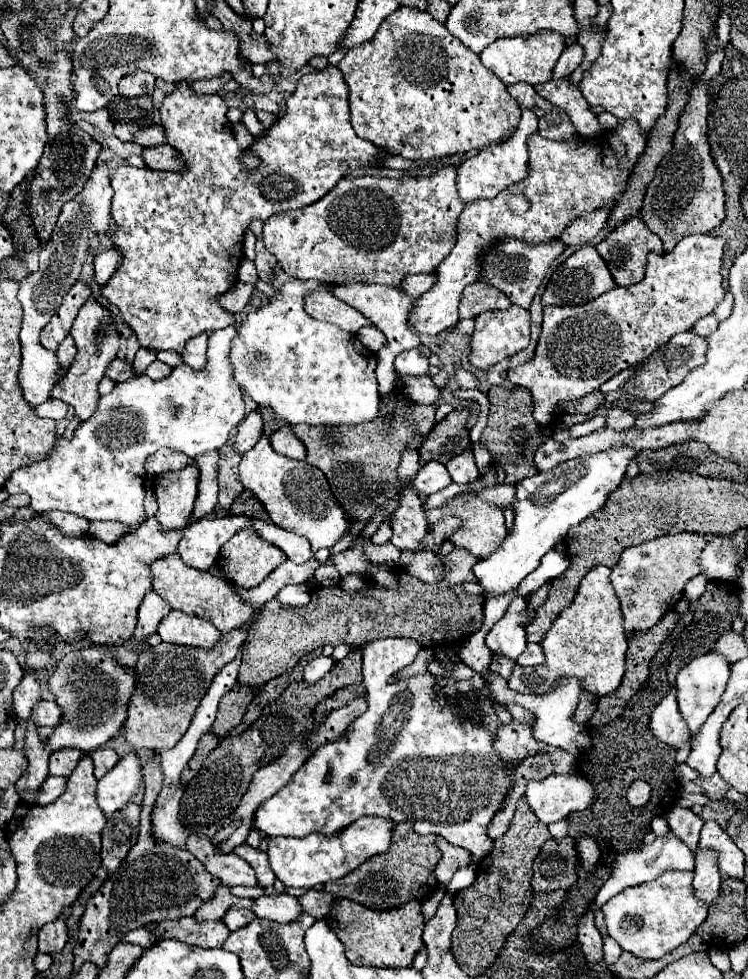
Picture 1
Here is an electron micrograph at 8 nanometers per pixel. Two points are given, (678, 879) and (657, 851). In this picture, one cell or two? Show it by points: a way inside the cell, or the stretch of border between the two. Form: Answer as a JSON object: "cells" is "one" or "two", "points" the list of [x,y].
{"cells":"two","points":[[602,909],[602,906],[612,896],[619,894],[630,886],[637,886],[638,884],[656,879],[666,870],[694,871]]}

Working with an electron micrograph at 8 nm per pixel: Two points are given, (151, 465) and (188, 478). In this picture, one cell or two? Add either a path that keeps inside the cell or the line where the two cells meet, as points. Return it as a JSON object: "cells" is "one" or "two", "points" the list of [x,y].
{"cells":"two","points":[[151,479],[153,477],[158,476],[158,474],[165,474],[168,472],[183,470],[186,466],[188,466],[188,464],[191,464],[194,461]]}

